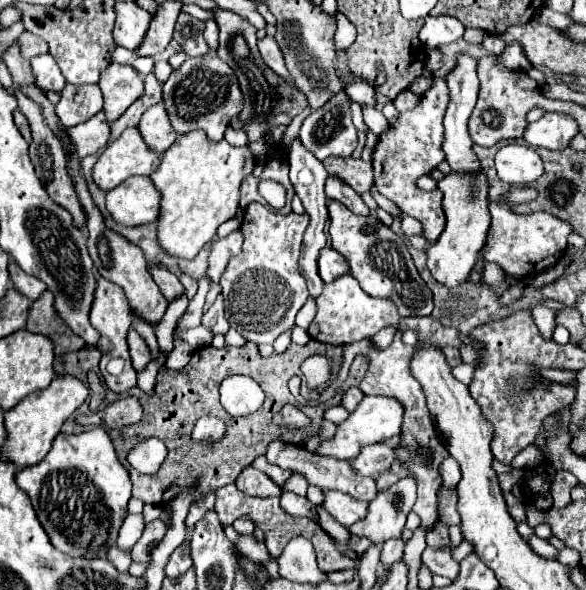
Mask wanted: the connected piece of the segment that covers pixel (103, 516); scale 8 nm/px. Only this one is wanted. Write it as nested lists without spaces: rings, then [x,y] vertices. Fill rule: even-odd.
[[[102,427],[78,435],[58,433],[48,455],[30,467],[24,467],[16,473],[16,483],[24,489],[32,501],[32,507],[38,515],[38,521],[46,529],[52,545],[72,557],[106,557],[106,551],[116,543],[118,529],[126,517],[126,505],[132,497],[132,483],[128,469],[120,463],[114,445],[108,433]]]

